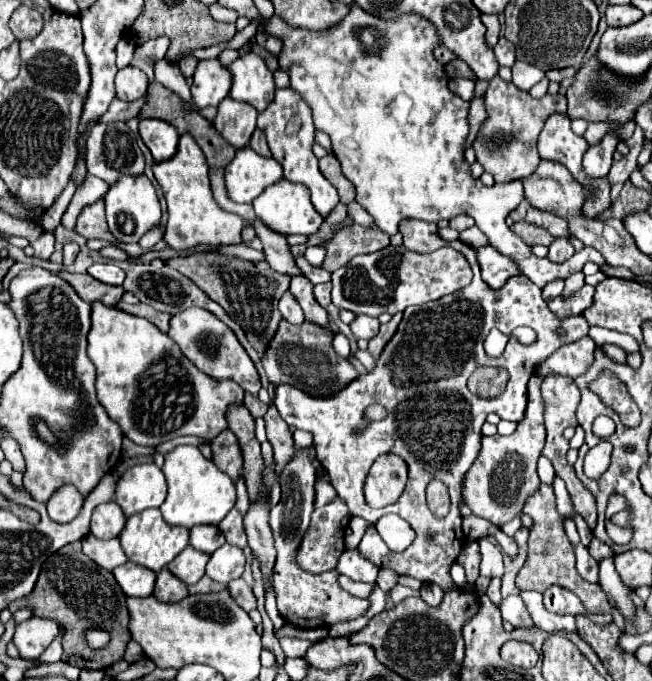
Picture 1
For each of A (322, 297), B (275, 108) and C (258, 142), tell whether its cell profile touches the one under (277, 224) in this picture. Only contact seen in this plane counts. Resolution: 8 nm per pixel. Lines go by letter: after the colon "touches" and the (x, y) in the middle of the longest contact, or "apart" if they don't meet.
A: apart
B: touches (309, 196)
C: apart

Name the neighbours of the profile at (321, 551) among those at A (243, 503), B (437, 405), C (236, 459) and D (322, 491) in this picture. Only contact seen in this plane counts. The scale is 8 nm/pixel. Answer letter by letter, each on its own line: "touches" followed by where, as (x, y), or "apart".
A: apart
B: touches (346, 505)
C: apart
D: touches (326, 504)

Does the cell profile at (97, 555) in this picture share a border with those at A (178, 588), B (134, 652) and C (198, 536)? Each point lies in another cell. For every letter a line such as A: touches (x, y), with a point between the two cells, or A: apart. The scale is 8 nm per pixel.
A: apart
B: apart
C: apart

